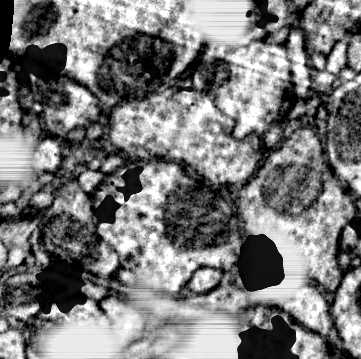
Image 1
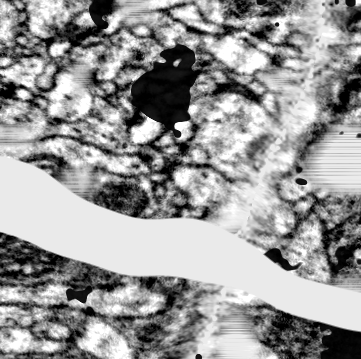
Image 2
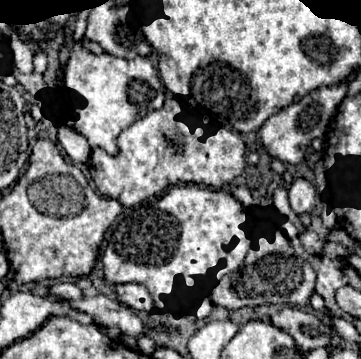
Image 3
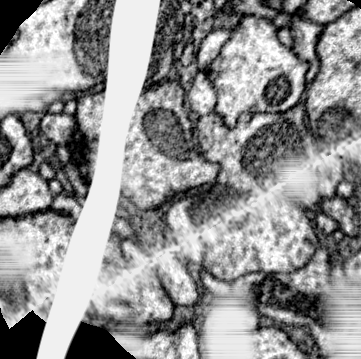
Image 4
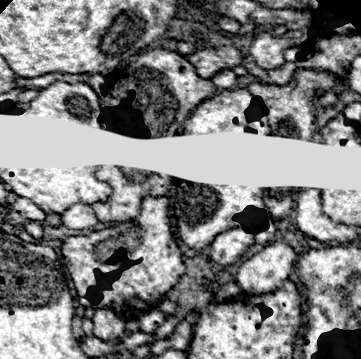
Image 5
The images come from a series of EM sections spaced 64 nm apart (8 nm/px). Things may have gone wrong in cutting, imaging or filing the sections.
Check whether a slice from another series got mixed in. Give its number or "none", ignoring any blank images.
2

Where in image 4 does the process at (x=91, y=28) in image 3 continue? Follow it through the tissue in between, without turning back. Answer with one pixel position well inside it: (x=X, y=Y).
(x=306, y=34)

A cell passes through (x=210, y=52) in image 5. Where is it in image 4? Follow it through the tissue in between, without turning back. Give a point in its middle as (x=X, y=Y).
(x=341, y=212)

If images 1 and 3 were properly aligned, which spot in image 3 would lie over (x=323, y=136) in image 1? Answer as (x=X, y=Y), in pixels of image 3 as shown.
(x=29, y=143)

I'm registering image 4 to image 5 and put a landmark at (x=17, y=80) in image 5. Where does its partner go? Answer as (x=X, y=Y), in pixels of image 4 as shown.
(x=310, y=32)

